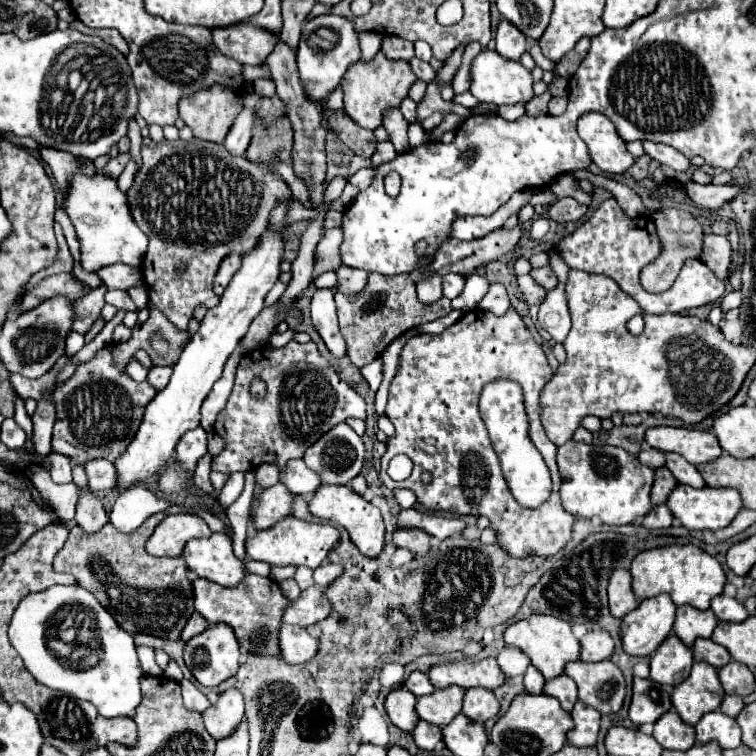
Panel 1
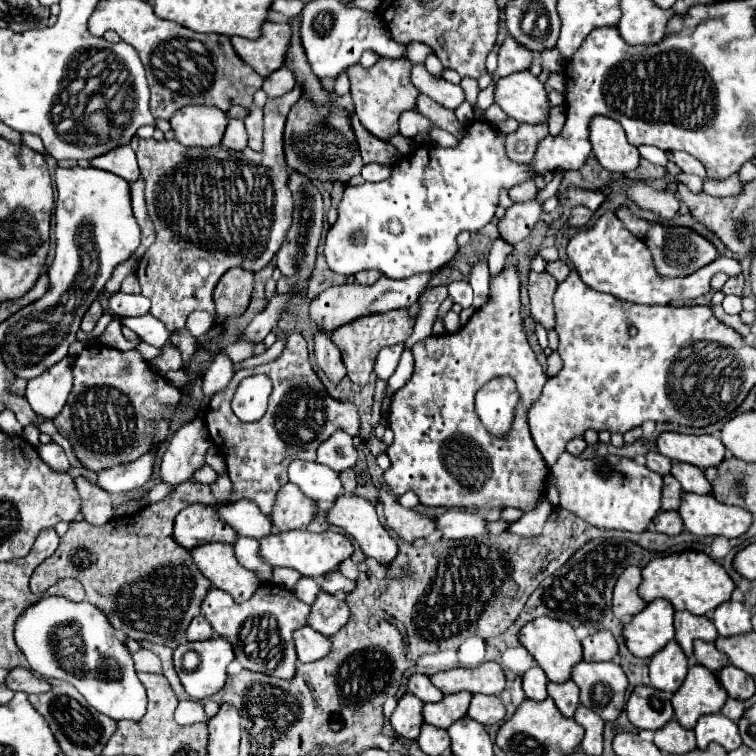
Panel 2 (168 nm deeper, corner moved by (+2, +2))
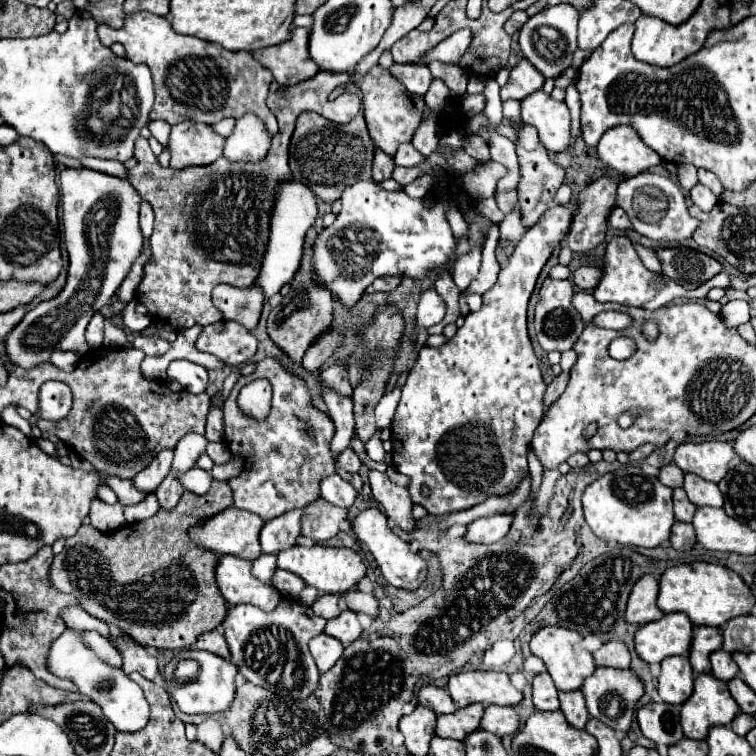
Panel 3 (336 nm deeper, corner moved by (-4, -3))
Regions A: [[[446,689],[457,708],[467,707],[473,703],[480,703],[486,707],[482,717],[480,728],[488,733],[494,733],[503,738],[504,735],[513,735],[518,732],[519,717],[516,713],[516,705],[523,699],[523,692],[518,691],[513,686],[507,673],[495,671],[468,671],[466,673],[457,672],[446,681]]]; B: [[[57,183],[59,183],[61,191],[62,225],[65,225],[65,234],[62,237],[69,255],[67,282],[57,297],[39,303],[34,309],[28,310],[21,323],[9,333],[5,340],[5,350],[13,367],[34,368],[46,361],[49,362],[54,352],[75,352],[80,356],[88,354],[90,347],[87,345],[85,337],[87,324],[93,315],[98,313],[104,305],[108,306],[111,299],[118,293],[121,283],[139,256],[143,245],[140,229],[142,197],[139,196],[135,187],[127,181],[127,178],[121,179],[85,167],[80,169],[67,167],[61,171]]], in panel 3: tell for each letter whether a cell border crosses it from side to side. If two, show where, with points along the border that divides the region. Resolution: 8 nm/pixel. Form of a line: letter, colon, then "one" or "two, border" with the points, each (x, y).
A: two, border (486, 708), (490, 704), (512, 706), (515, 708)
B: one

